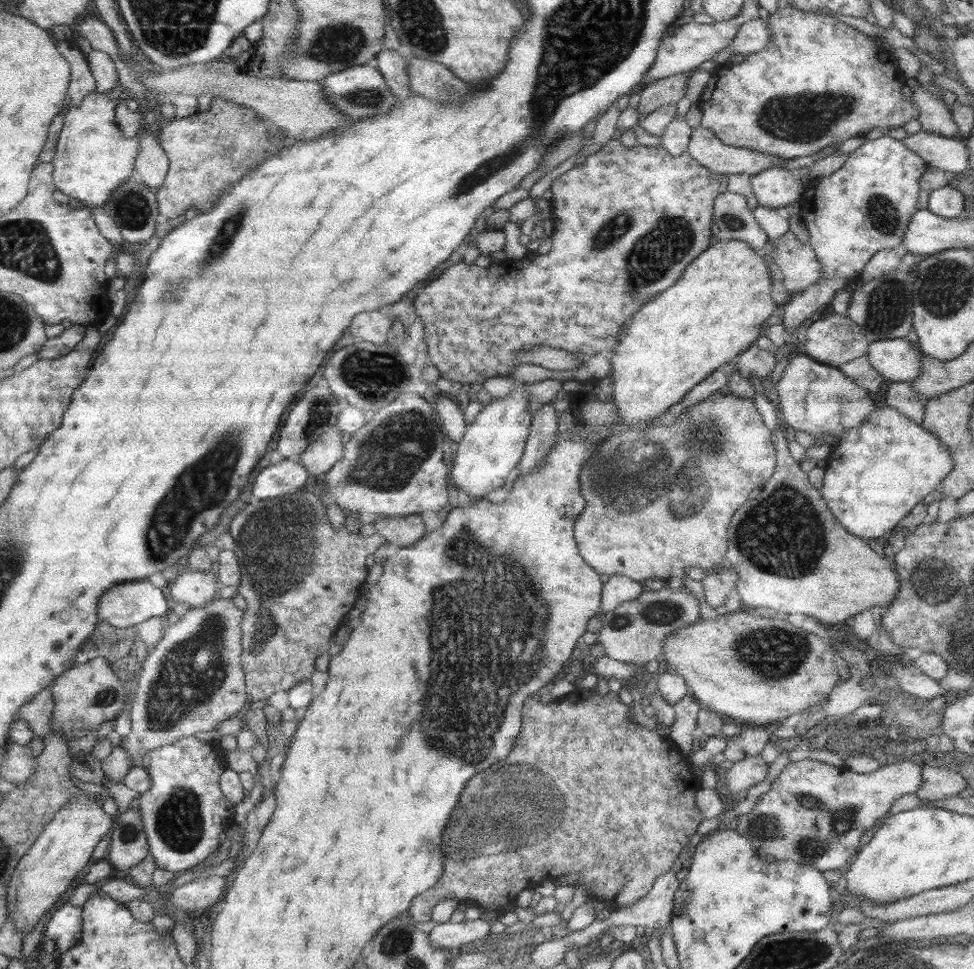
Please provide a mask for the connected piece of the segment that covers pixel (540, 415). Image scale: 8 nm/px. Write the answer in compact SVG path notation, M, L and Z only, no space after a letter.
M552 402L534 412L524 452L517 467L521 473L534 471L558 438L558 414Z

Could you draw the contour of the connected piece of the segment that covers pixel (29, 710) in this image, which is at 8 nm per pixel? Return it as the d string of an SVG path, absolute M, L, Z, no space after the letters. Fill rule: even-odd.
M50 686L36 694L28 703L24 704L15 713L15 718L28 722L33 734L44 738L46 735L51 734L49 726L51 726L53 709L54 700Z

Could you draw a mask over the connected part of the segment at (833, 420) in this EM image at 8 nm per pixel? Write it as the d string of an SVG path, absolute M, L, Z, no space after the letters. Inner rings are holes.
M797 353L789 357L789 363L775 387L780 400L781 424L789 432L803 430L819 442L821 436L830 432L831 446L844 438L848 428L858 427L868 422L874 407L878 407L872 399L873 394L868 394L866 388L850 380L842 370Z

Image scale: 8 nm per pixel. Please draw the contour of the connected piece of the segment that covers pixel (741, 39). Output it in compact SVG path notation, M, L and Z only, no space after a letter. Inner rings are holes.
M759 17L758 20L741 24L736 36L732 39L732 43L724 47L720 53L716 53L716 57L713 60L718 66L721 61L729 62L731 55L734 53L745 56L758 52L766 47L768 39L770 39L768 19L762 20Z

